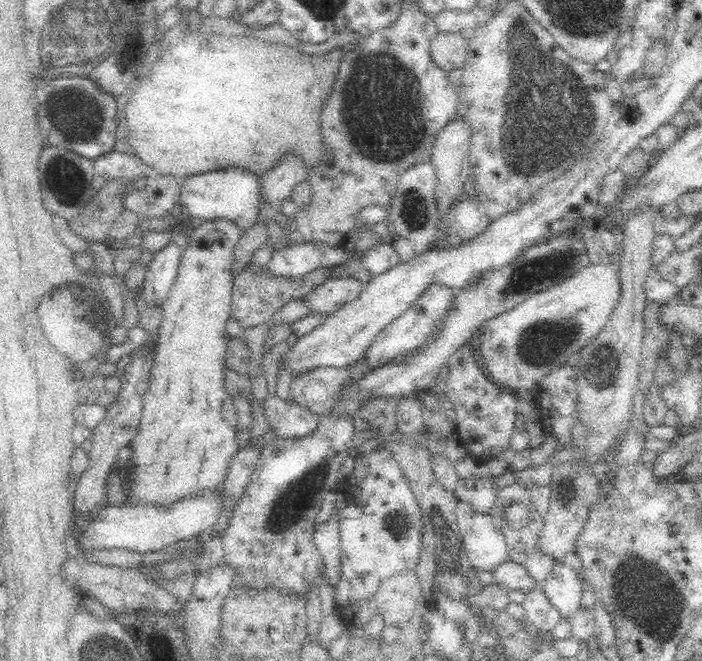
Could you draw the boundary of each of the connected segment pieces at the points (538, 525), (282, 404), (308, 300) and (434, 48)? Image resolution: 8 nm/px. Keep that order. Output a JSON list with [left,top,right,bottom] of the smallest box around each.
[[490,485,544,563],[262,393,320,438],[301,278,364,315],[427,32,468,72]]

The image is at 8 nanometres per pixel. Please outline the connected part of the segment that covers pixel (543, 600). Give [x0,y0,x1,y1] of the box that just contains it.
[522,586,560,637]

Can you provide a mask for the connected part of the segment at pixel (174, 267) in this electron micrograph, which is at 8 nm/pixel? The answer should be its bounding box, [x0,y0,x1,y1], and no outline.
[142,240,183,306]

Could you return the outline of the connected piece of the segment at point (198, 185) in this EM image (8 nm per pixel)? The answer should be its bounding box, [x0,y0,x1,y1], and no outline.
[178,165,268,233]

